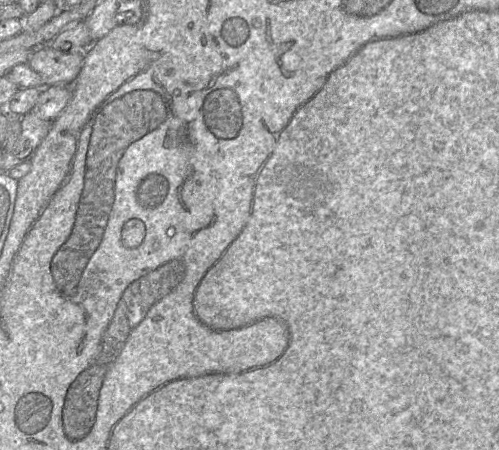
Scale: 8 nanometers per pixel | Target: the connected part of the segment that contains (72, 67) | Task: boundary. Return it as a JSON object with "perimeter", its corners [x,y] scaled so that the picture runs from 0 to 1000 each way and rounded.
{"perimeter":[[[88,100],[66,109],[54,140],[80,167],[90,191],[144,191],[164,151],[168,116],[134,118]]]}

